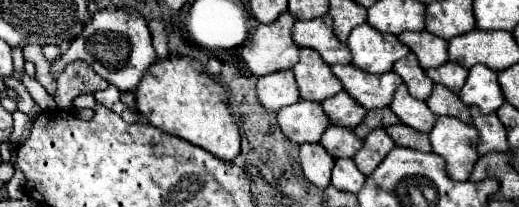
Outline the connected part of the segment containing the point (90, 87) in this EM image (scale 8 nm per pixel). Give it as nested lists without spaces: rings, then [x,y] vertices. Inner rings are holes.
[[[74,62],[58,76],[58,92],[54,100],[60,108],[70,108],[78,94],[94,94],[98,90],[106,90],[108,86],[110,84],[100,78],[88,62],[86,66],[82,66],[82,62]]]

